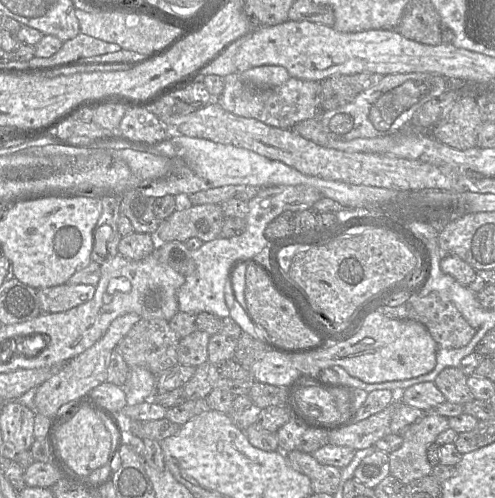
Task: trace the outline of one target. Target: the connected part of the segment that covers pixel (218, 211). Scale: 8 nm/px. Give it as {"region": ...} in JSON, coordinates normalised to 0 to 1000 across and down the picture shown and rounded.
{"region":[[[444,410],[386,412],[327,442],[309,472],[311,500],[341,484],[398,476],[420,486],[442,476],[455,442]]]}

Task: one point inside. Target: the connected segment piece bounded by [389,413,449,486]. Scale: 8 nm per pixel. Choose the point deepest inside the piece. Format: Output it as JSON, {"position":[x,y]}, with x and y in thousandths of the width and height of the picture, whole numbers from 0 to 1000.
{"position":[826,928]}

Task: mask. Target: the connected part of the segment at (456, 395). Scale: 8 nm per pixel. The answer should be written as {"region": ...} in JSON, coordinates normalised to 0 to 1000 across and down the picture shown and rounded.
{"region":[[[901,737],[877,769],[895,789],[903,807],[937,813],[958,803],[945,771],[945,757],[925,737]]]}

